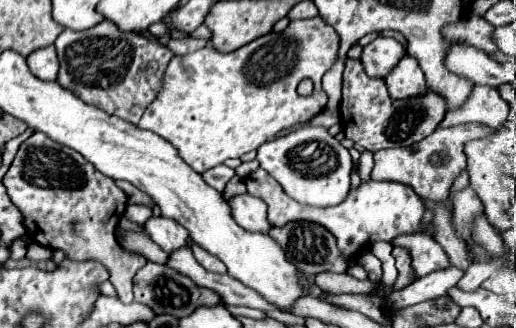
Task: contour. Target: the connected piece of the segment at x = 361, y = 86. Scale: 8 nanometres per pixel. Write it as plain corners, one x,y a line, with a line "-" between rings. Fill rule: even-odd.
346,59
340,115
344,135
352,139
356,147
366,149
370,153
376,153
386,147
410,147
428,137
440,125
446,115
446,109
446,101
430,89
418,97
392,99
386,91
384,79
366,75
360,61

